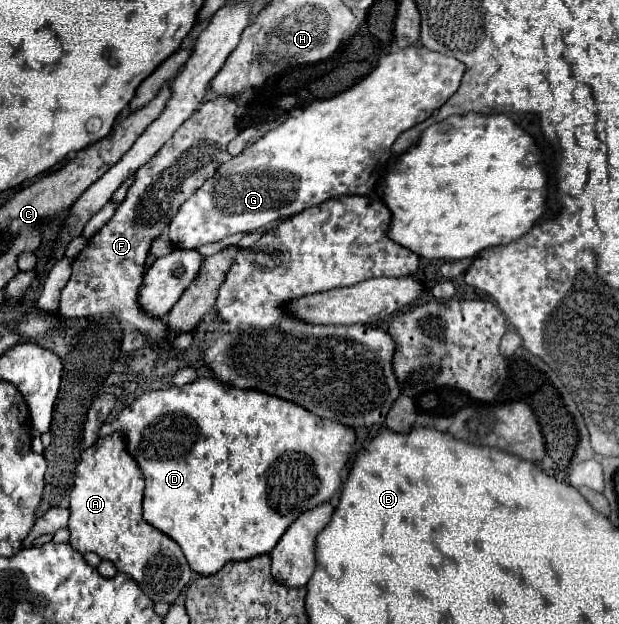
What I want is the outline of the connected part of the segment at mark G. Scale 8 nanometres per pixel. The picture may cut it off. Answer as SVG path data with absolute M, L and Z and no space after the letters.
M409 46L381 56L377 68L363 82L329 100L314 100L297 111L287 112L279 119L277 128L269 130L263 138L249 144L239 156L219 166L215 176L205 180L205 184L179 208L179 214L169 224L169 240L175 248L199 248L237 232L271 228L273 224L331 198L345 194L369 196L385 172L383 152L387 168L387 162L393 156L391 144L405 130L427 120L435 108L441 108L447 98L457 92L463 70L465 66L459 60L431 52L423 46Z

